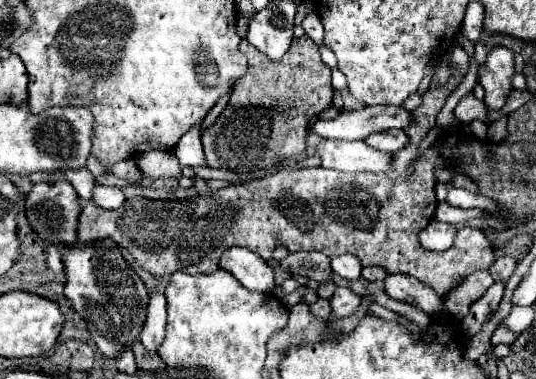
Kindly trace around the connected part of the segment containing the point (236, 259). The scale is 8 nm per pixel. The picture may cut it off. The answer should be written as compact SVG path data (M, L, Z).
M230 247L222 255L220 267L230 271L250 291L270 293L276 285L272 267L264 259L260 259L260 255L248 251L246 247Z

